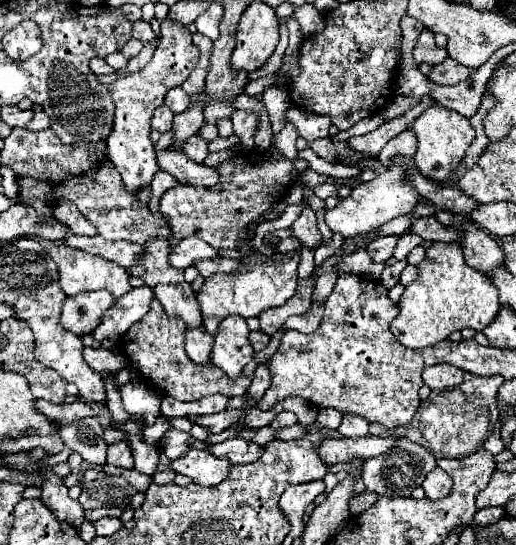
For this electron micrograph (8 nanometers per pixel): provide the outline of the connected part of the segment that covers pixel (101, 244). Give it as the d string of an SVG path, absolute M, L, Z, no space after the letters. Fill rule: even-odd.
M67 232L67 236L63 238L63 244L69 248L75 248L75 250L85 250L89 254L97 254L107 260L113 260L123 268L131 266L143 254L143 246L139 246L135 242L107 240L101 236L81 236L81 234L73 234L73 232Z

